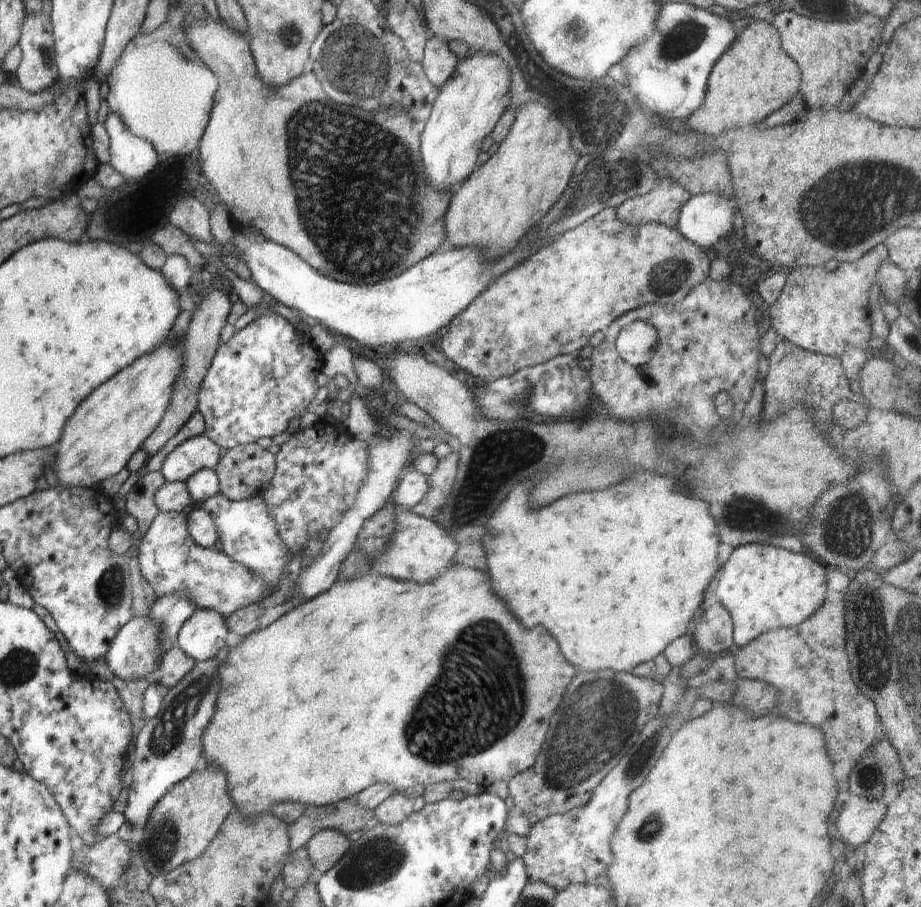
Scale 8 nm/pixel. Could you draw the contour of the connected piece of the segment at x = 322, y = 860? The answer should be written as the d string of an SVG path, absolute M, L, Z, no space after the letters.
M323 829L306 844L306 853L316 869L316 875L327 872L350 849L351 841L340 832Z

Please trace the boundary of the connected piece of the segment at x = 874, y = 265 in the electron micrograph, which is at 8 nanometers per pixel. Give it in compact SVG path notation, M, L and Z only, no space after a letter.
M881 242L854 262L842 262L836 270L828 272L824 267L793 268L787 274L786 283L777 301L770 306L767 319L779 340L790 341L810 352L835 356L846 344L868 354L868 341L873 336L870 322L869 290L876 283L876 272L888 258L888 248Z

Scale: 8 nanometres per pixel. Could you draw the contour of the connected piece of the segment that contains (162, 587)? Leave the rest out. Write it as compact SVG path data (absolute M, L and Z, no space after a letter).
M159 511L140 542L139 567L156 596L168 596L182 590L197 608L216 610L224 616L262 602L268 596L266 589L270 588L270 584L266 584L240 562L232 560L222 550L202 548L196 544L188 532L187 518L187 511Z

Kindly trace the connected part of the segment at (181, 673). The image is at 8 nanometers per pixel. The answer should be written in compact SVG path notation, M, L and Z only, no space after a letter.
M178 644L171 646L160 662L158 670L158 682L167 689L178 684L190 670L193 670L196 661L190 656L186 656Z

